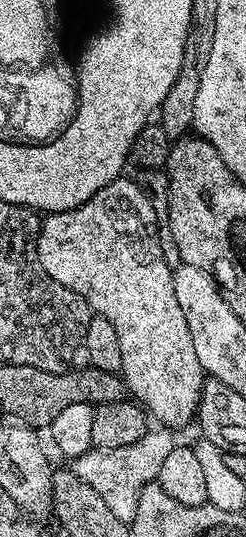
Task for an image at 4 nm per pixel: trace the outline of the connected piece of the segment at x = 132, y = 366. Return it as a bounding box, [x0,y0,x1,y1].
[37,177,207,429]

